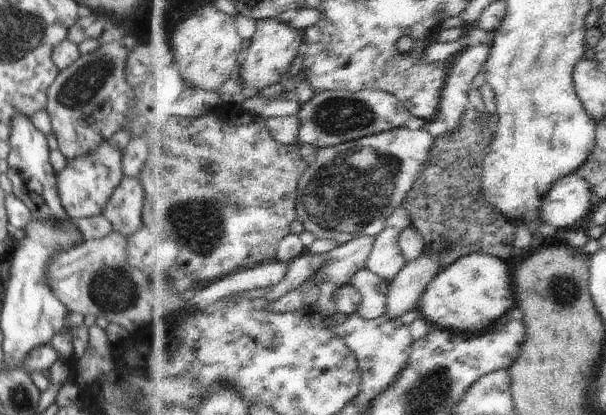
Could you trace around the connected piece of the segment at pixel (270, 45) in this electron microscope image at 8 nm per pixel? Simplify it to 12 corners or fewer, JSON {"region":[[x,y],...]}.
{"region":[[262,19],[242,66],[243,97],[282,78],[305,30]]}

